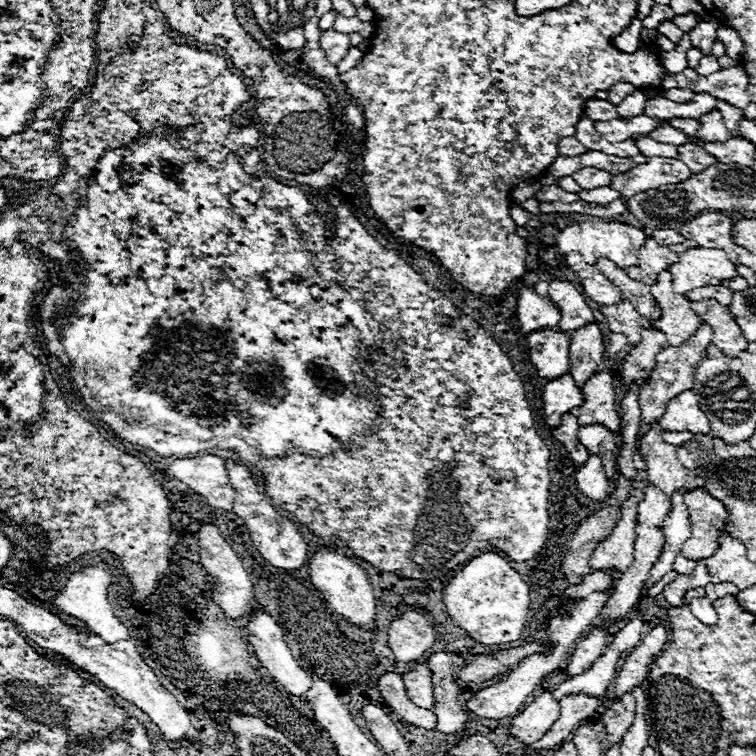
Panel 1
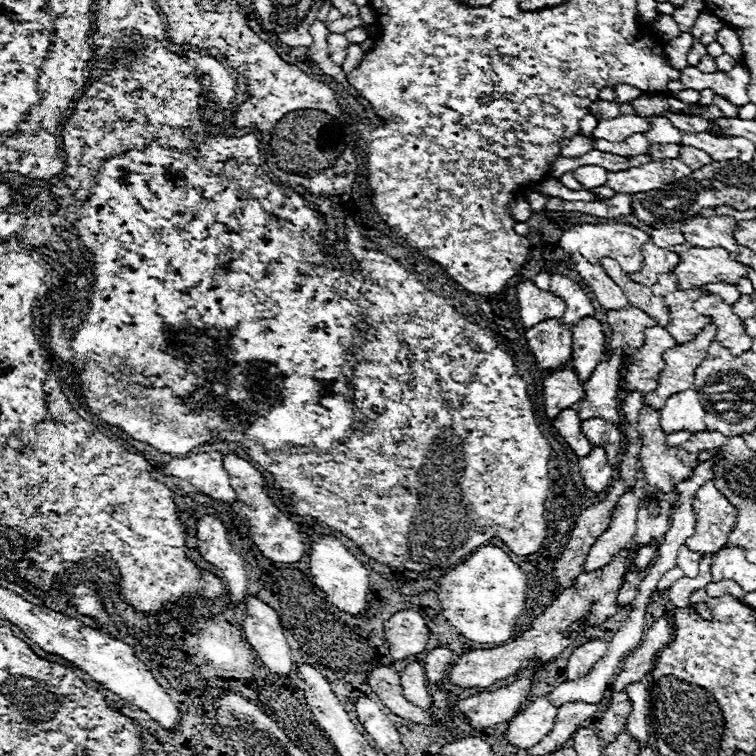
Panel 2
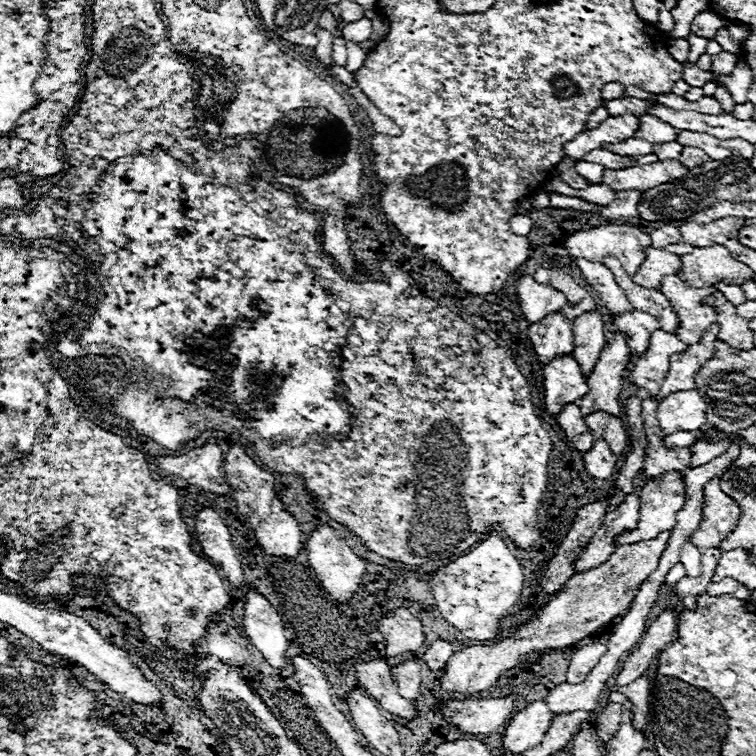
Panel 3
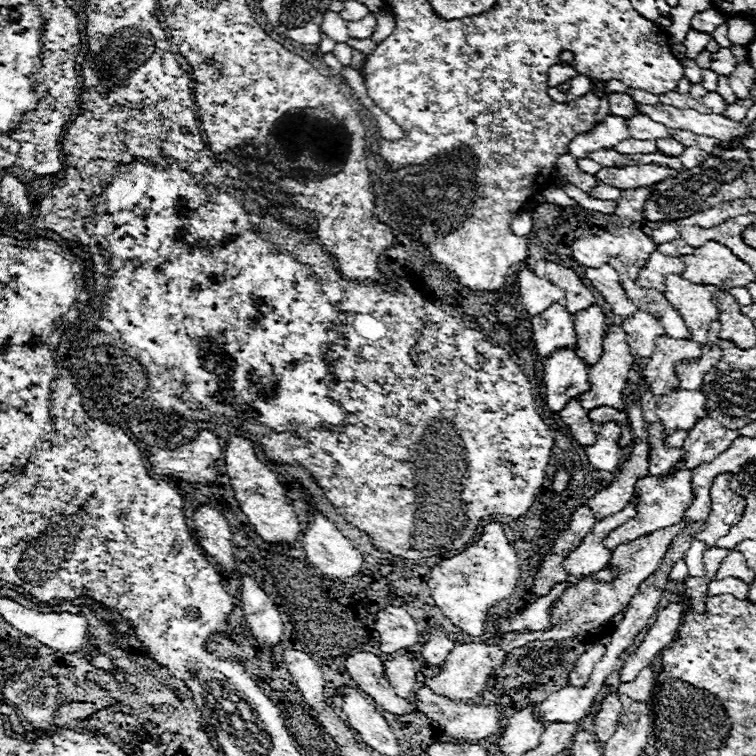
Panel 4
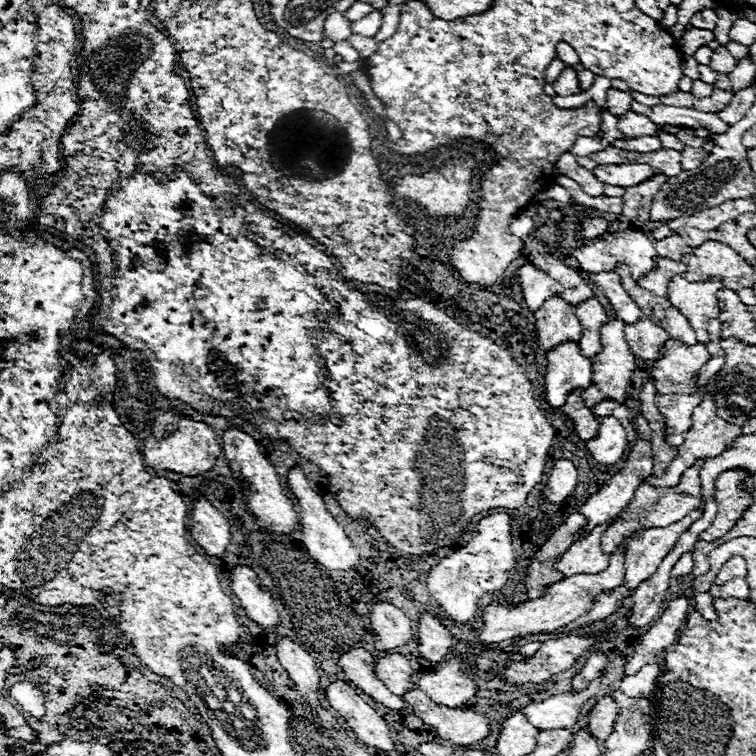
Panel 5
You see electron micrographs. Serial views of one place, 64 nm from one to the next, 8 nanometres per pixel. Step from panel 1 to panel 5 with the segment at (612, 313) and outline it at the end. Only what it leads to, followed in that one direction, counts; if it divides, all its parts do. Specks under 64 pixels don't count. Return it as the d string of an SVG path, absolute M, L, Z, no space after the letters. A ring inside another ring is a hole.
M642 318L636 324L626 324L624 330L634 356L642 360L656 360L660 352L664 352L664 342L670 340L668 332L648 318Z

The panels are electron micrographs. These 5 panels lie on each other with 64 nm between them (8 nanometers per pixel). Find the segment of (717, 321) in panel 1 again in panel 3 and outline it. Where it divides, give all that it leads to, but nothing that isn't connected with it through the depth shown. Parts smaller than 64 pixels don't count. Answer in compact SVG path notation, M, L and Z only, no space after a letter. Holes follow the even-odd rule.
M722 292L710 294L708 304L712 304L718 312L718 324L720 324L718 338L720 340L724 340L736 350L748 350L754 346L752 342L754 332L748 328L748 320L736 314L736 306L728 302Z

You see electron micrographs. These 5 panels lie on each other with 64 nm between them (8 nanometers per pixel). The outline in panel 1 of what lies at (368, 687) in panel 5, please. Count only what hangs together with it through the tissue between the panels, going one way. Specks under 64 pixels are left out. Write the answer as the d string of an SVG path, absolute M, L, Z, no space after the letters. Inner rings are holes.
M394 672L382 674L378 678L378 690L380 690L382 698L388 702L388 706L408 724L414 724L414 726L420 726L426 730L432 730L436 726L436 716L432 710L420 708L412 700L408 700L400 674L394 674Z

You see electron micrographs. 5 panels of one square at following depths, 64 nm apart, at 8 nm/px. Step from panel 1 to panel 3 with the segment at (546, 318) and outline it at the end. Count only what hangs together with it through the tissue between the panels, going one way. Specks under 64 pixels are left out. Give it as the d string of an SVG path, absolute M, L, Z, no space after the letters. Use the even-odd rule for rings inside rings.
M520 276L516 290L520 308L530 324L544 318L548 312L558 312L564 308L564 294L552 286L536 282L532 276Z

